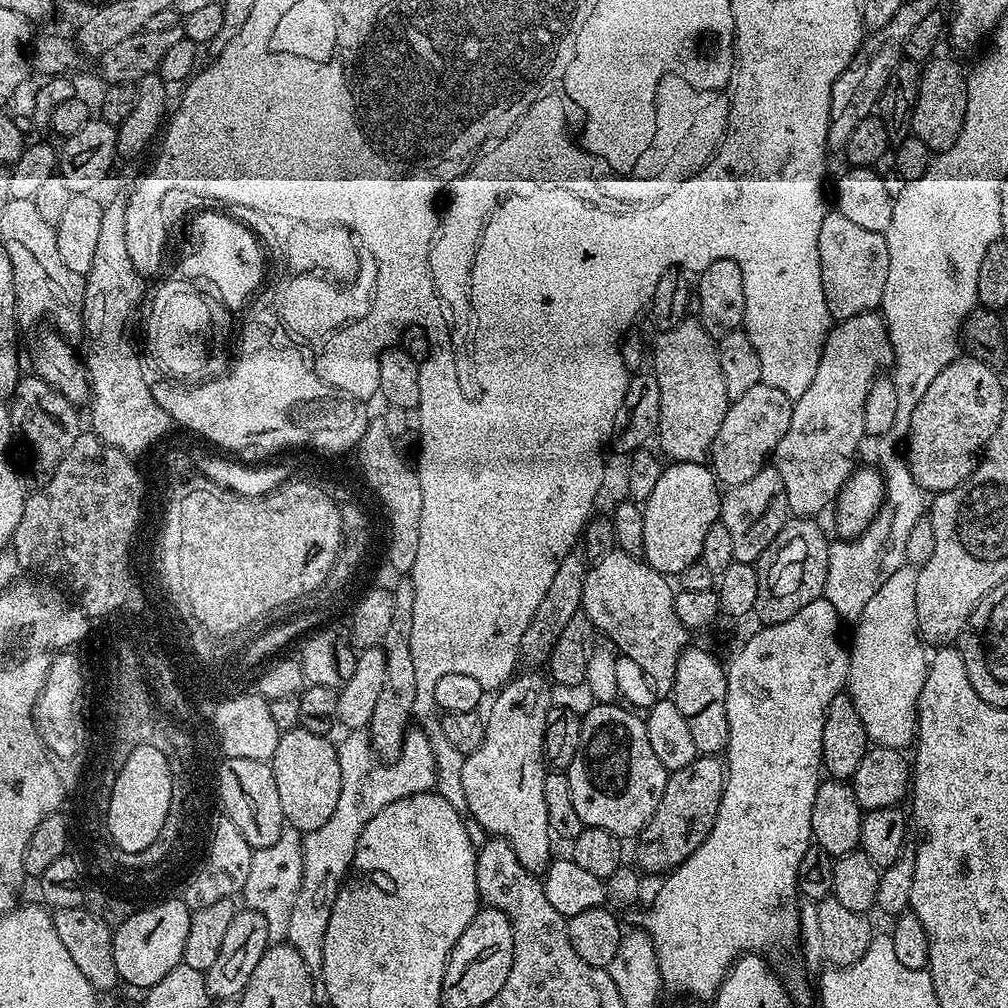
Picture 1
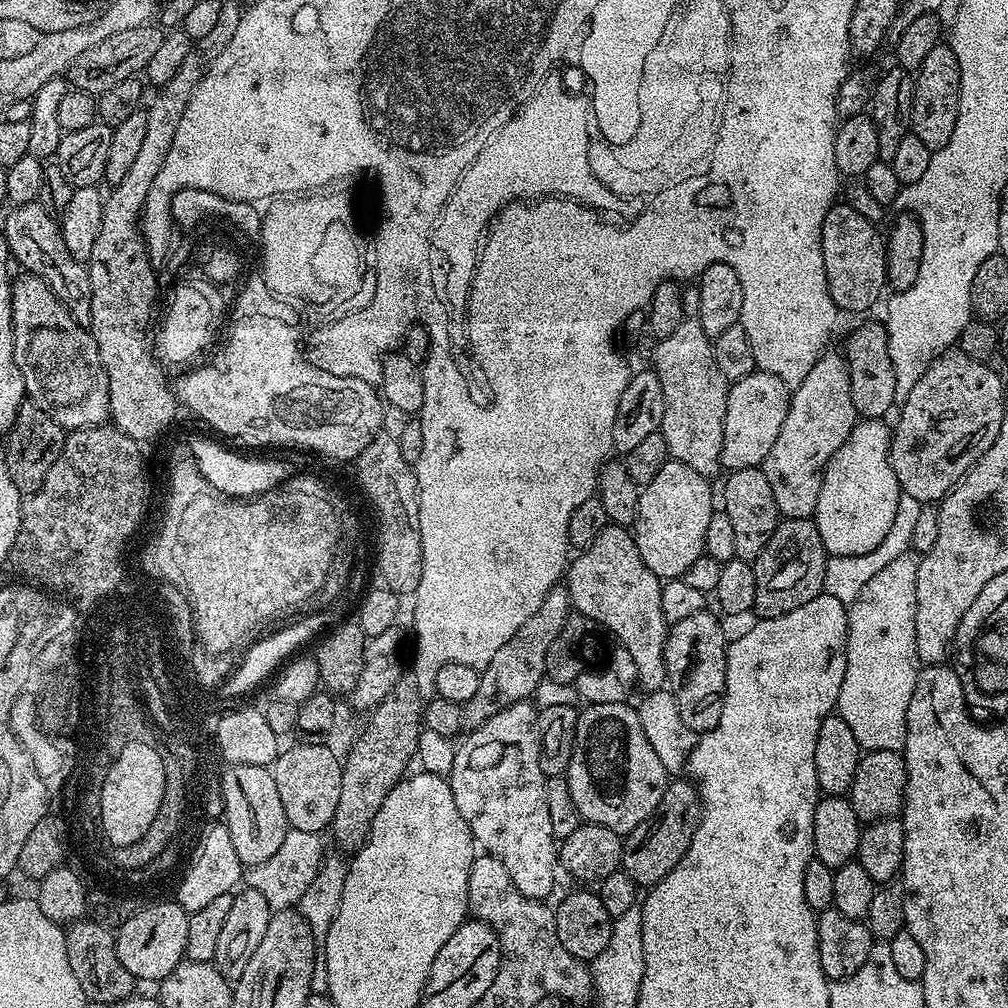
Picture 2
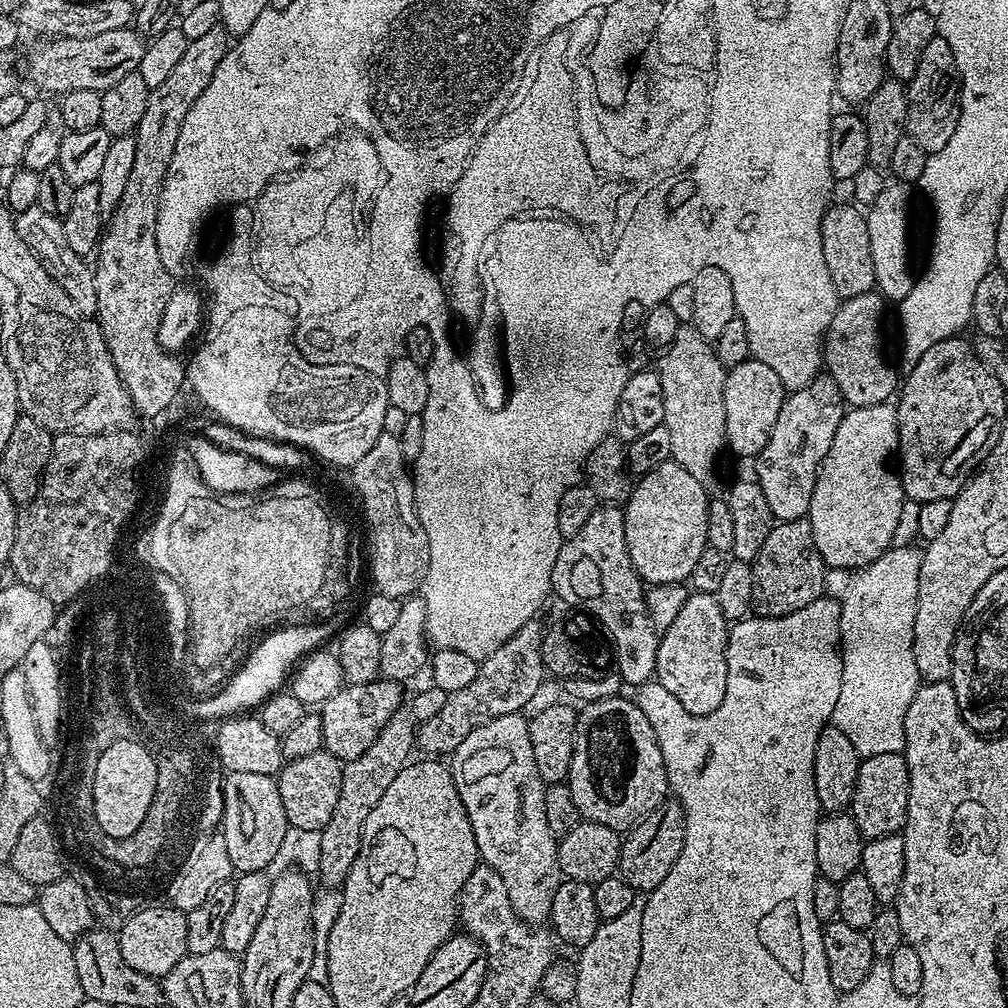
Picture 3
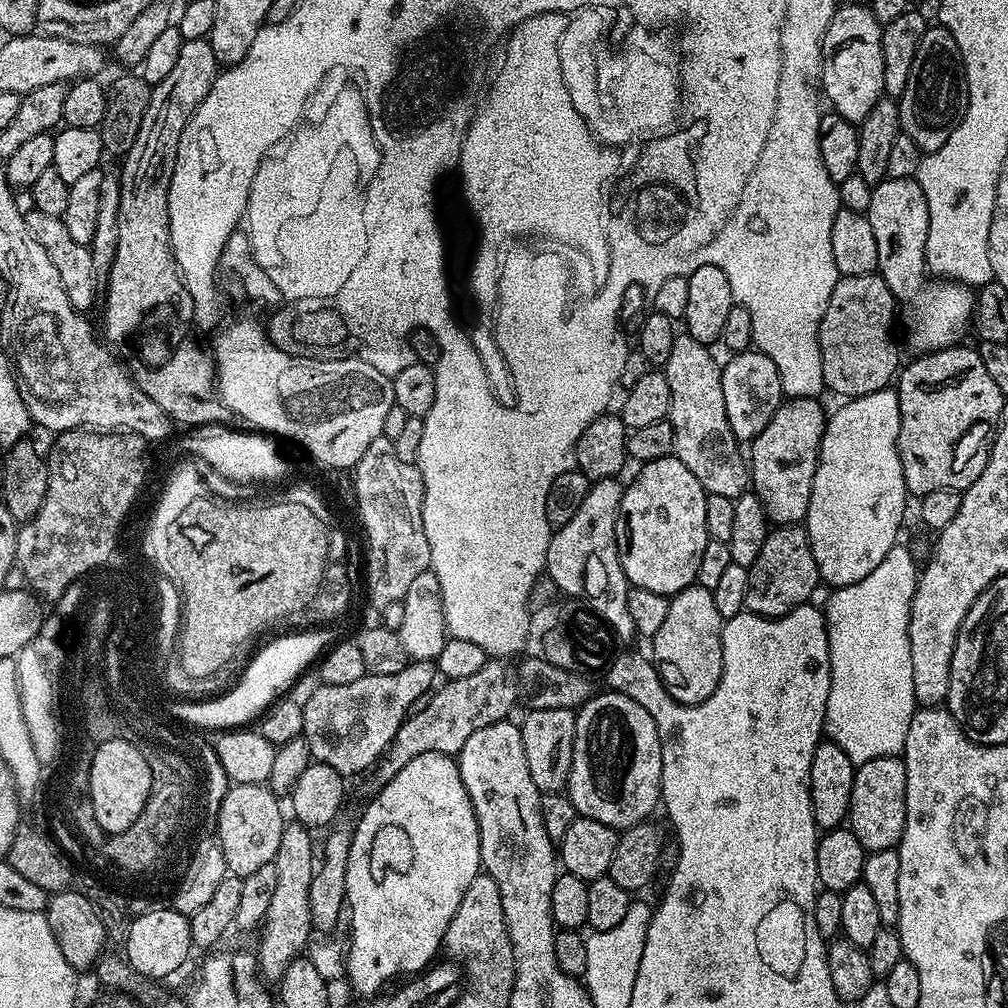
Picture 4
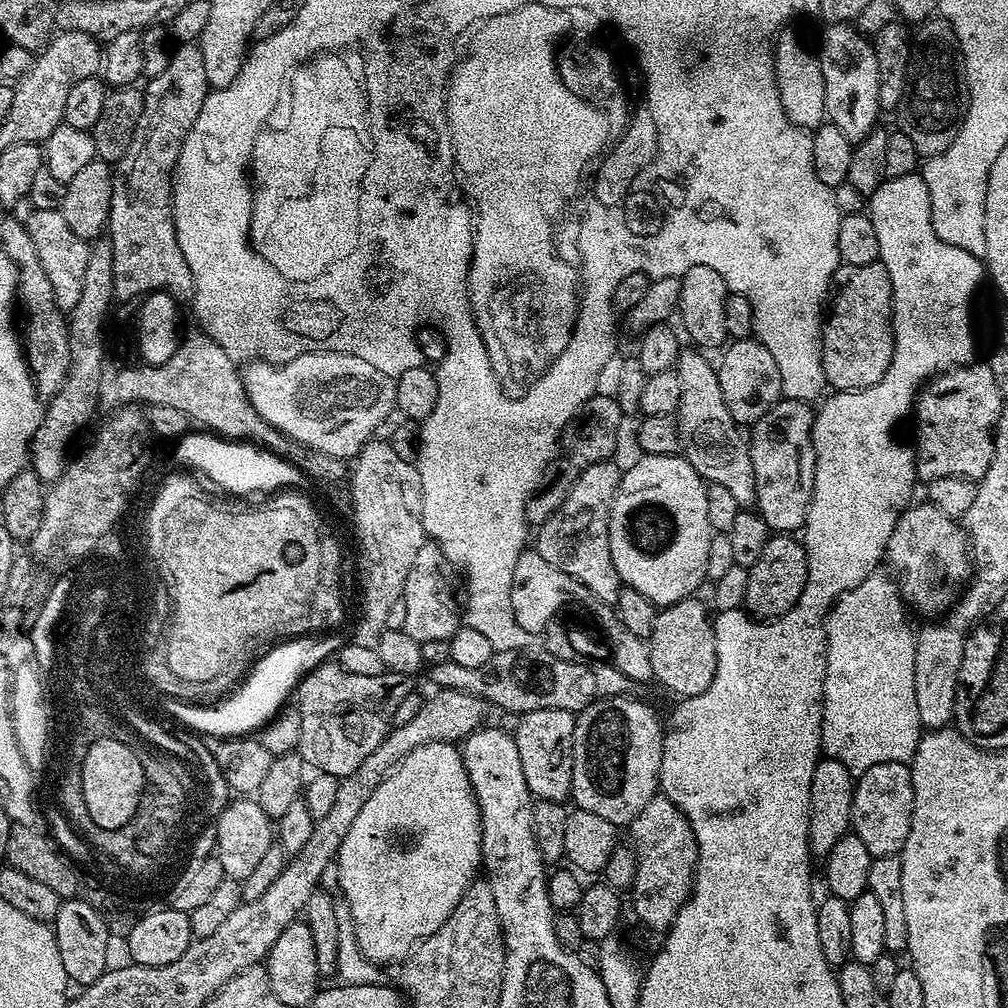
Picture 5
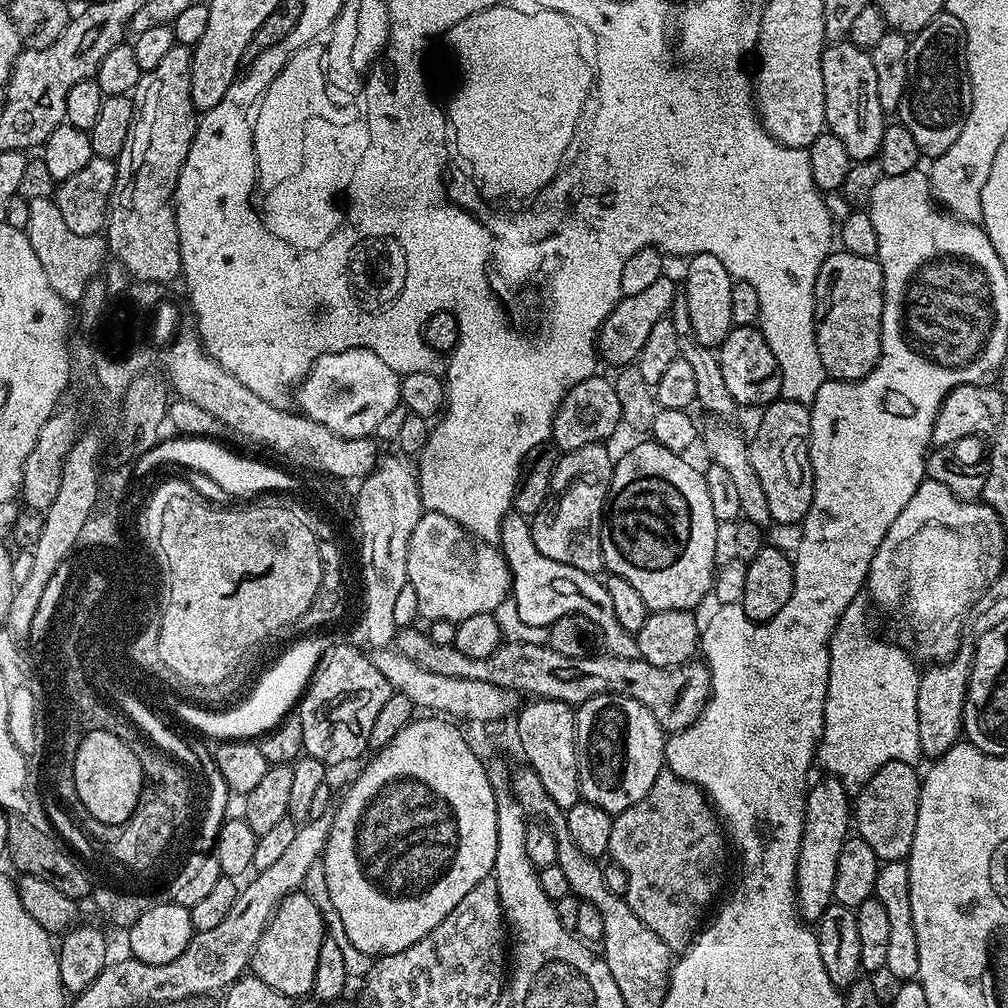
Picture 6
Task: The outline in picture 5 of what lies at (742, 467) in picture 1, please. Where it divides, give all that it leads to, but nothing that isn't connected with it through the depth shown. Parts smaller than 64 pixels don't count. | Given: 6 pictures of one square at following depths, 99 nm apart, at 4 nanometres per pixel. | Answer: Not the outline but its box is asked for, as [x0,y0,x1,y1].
[718,338,782,426]

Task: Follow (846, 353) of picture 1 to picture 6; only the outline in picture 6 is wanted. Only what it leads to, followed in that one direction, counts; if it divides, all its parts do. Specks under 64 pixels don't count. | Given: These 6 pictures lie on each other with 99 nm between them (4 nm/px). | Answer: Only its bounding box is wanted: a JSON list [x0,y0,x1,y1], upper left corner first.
[748,398,814,525]

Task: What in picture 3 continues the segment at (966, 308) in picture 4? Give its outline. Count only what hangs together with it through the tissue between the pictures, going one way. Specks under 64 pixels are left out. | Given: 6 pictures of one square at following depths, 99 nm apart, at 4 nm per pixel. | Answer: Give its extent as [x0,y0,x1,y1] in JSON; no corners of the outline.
[866,182,914,302]

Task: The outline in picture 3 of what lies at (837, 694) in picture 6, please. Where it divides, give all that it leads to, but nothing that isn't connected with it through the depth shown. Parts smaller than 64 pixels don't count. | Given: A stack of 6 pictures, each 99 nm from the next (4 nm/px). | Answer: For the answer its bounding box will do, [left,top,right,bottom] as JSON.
[824,499,922,758]

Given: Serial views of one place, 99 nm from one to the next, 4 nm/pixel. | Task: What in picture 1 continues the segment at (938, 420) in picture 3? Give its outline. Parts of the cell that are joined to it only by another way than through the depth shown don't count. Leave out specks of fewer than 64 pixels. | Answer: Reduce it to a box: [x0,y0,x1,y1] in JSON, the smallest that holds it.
[906,354,1006,493]

